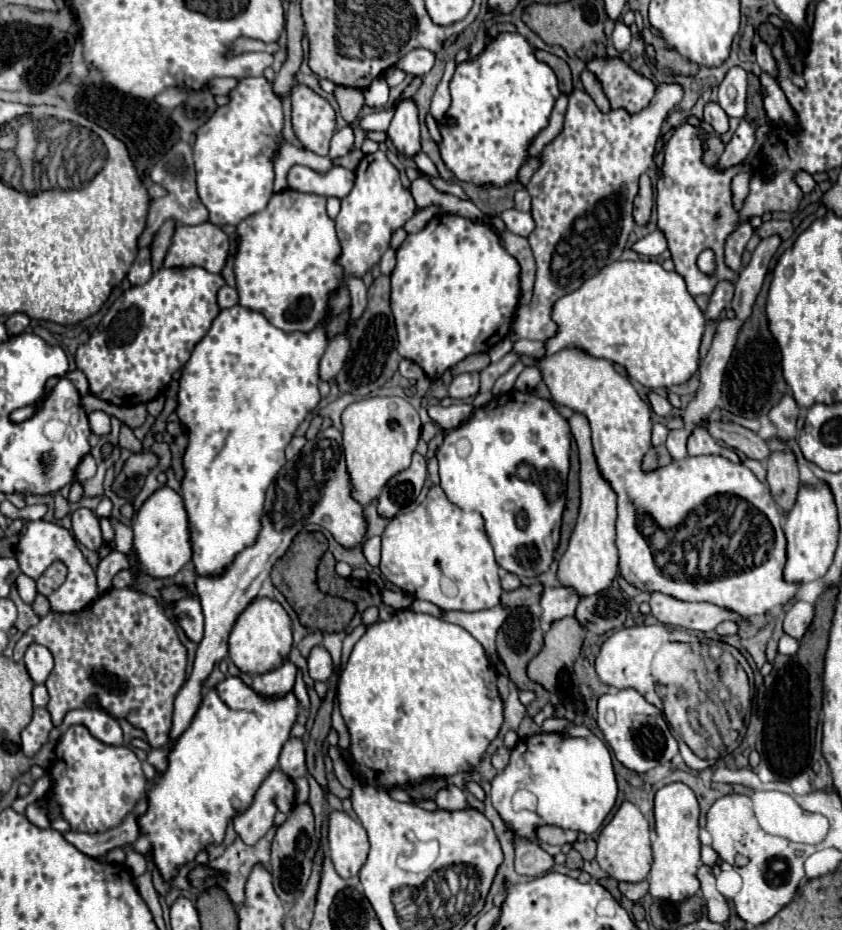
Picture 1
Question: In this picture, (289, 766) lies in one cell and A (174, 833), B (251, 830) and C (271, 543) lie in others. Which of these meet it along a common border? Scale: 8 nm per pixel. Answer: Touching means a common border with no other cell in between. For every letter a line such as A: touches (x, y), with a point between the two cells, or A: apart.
A: touches (280, 752)
B: touches (283, 773)
C: apart

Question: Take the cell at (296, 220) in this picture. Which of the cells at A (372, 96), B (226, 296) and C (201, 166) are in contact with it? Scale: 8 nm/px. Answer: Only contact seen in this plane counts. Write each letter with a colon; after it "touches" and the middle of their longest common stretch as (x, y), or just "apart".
A: apart
B: touches (238, 294)
C: touches (255, 213)

